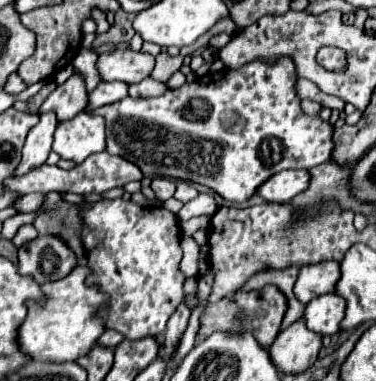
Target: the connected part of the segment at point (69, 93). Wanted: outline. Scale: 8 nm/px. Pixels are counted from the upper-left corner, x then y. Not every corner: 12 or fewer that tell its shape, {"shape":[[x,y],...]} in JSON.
{"shape":[[74,74],[58,86],[40,112],[70,120],[86,108],[84,80]]}

